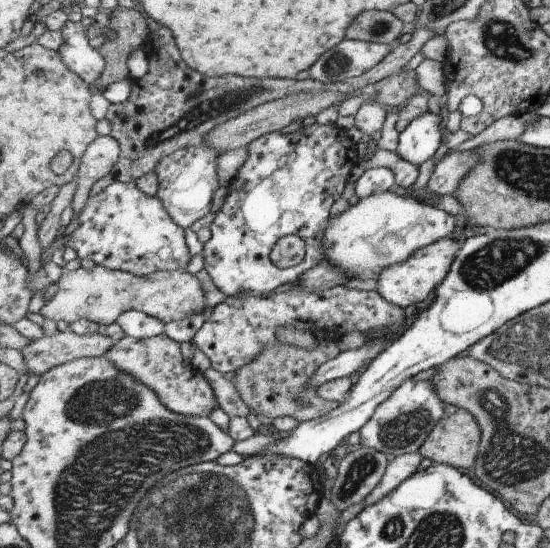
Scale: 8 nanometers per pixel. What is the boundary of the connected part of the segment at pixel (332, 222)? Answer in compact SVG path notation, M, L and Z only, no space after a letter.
M394 189L379 192L371 197L359 199L356 204L344 211L344 214L339 214L327 220L322 239L323 263L337 266L350 274L352 279L378 278L382 271L385 271L388 267L402 264L424 247L453 235L455 227L457 227L455 217L445 213L439 207L422 202L417 198L399 195L399 193L395 193Z

